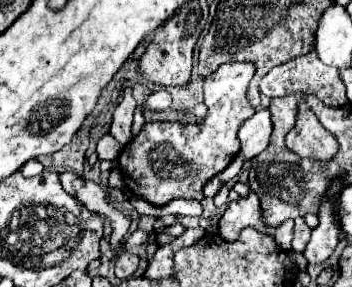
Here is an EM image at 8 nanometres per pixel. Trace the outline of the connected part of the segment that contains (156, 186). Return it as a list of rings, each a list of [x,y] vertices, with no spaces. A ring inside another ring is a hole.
[[[225,63],[205,77],[205,105],[209,107],[209,113],[203,127],[169,121],[145,123],[141,133],[133,137],[117,157],[117,165],[125,173],[125,187],[155,207],[163,207],[169,201],[183,197],[203,199],[205,183],[221,173],[241,149],[237,131],[241,123],[255,113],[245,99],[253,73],[253,63]]]

